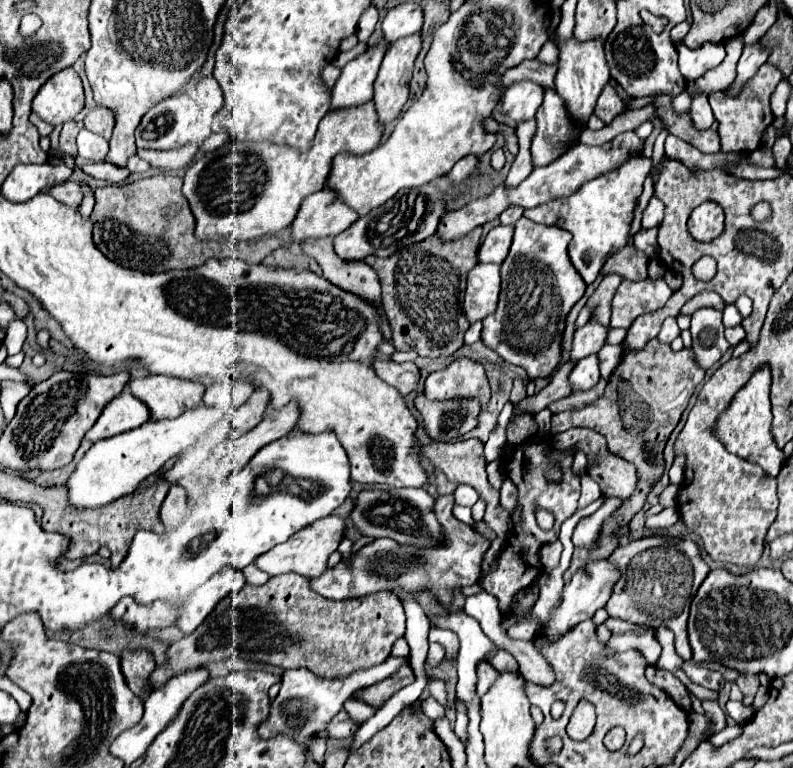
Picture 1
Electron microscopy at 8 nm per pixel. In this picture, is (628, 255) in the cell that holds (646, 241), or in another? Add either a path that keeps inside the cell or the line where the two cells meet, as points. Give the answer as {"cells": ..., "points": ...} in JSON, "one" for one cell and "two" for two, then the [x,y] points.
{"cells":"two","points":[[634,245],[639,250],[645,251],[650,259]]}

